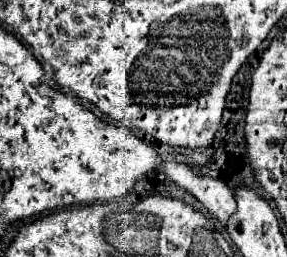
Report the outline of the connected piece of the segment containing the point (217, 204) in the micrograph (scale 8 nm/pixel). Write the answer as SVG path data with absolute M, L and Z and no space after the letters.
M169 161L169 179L173 179L181 189L191 193L221 225L227 225L229 217L237 211L231 189L219 179L197 177L191 167L175 161Z

